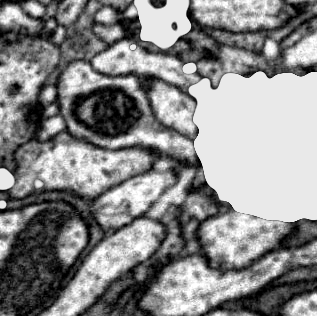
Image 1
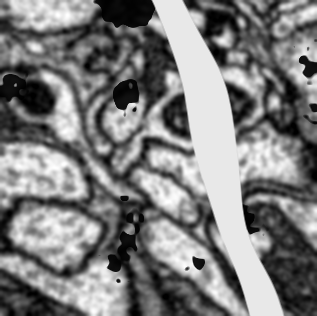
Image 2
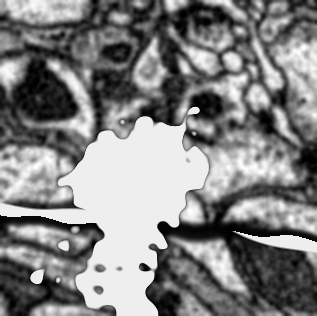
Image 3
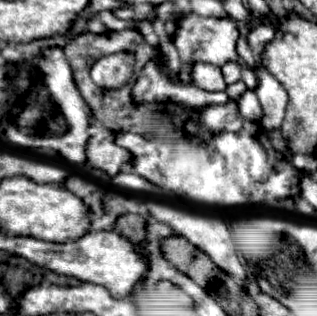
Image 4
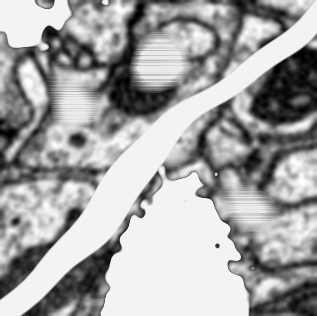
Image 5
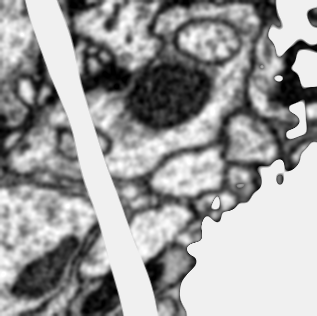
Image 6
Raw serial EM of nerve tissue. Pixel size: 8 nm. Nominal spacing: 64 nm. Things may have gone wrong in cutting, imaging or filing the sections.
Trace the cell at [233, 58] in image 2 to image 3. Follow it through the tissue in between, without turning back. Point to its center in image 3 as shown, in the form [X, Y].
[233, 62]

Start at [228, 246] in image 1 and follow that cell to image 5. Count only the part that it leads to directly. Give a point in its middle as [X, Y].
[314, 232]

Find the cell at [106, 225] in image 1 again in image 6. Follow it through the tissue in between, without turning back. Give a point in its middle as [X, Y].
[185, 176]

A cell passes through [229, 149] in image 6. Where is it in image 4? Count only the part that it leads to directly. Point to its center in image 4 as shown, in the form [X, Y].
[102, 155]

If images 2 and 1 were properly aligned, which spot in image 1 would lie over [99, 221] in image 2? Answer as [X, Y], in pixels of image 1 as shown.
[214, 220]

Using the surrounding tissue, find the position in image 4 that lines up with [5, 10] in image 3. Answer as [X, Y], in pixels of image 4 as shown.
[1, 28]

